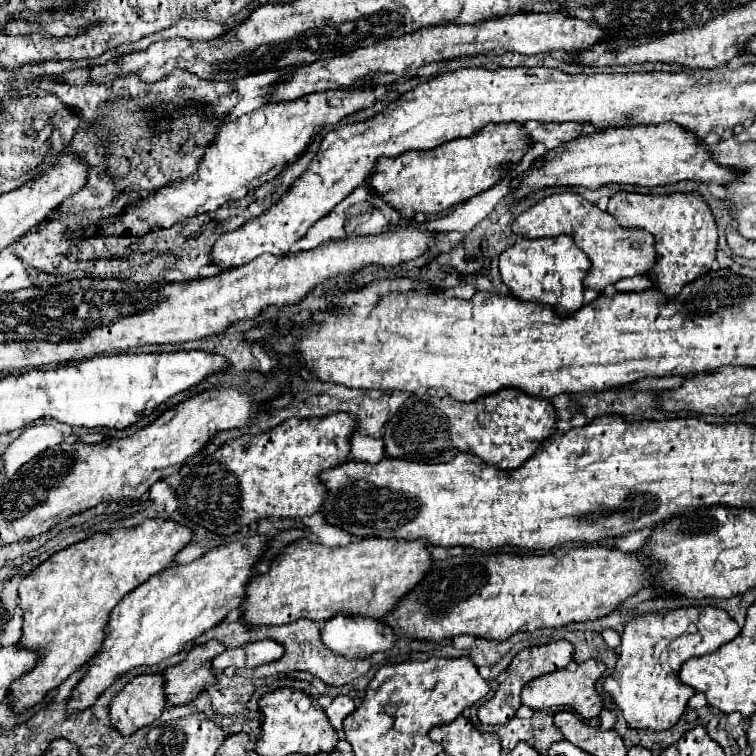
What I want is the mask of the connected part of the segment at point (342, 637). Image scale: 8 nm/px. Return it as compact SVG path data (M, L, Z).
M335 616L323 624L323 642L347 658L369 658L379 650L389 650L397 636L373 618Z

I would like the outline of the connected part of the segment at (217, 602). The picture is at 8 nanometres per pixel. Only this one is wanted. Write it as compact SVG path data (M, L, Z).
M247 536L213 548L191 564L175 564L129 592L113 608L105 626L101 650L89 662L85 676L71 692L67 704L69 714L91 708L111 684L133 668L159 664L161 660L183 652L187 644L217 626L245 600L245 584L251 580L253 566L265 550L265 536Z

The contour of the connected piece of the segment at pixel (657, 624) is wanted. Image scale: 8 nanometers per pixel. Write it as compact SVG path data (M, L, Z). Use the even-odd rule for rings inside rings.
M705 606L705 608L677 608L665 616L661 614L645 614L641 618L631 620L625 626L625 632L621 636L621 654L615 666L613 676L609 676L605 680L605 690L613 696L615 704L621 708L627 724L631 728L649 728L649 730L669 730L673 728L679 718L683 716L689 698L695 694L695 690L687 684L683 684L679 680L679 670L681 664L687 662L693 656L703 656L709 652L715 652L719 646L727 644L729 640L733 640L737 634L741 632L741 628L737 626L737 622L733 622L733 618L729 618L729 614L725 614L725 610L715 608L715 606ZM695 626L695 632L689 634L687 628Z

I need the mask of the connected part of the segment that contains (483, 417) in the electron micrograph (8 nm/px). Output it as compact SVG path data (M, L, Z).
M515 388L481 396L473 402L457 402L449 396L413 394L385 424L385 456L413 462L449 462L459 452L479 456L501 470L519 468L541 442L555 430L555 408L549 400L527 396Z

